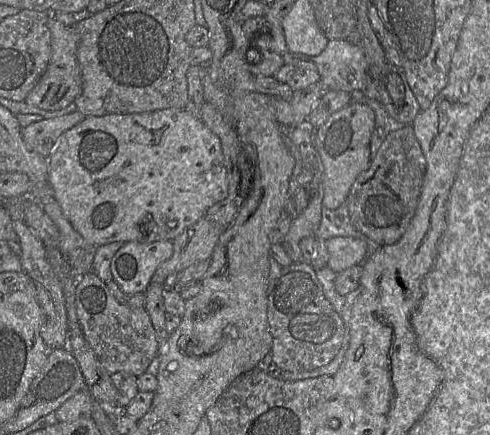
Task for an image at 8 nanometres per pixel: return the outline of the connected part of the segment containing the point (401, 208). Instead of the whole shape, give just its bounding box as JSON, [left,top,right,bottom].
[347,124,426,246]

